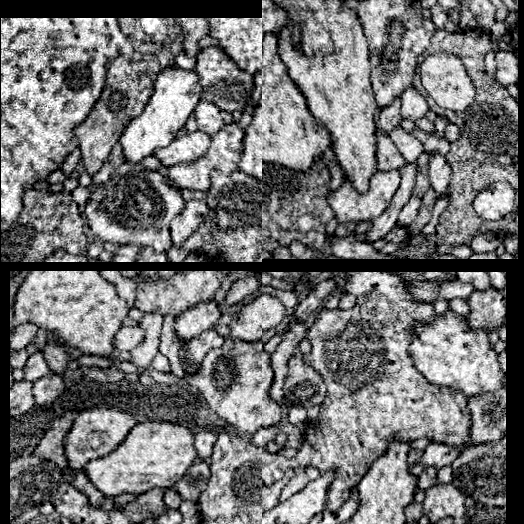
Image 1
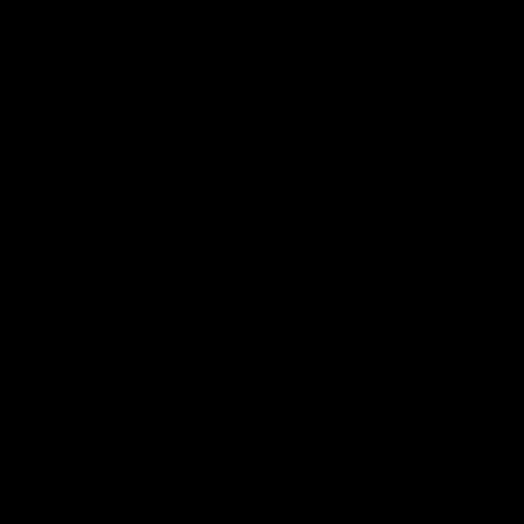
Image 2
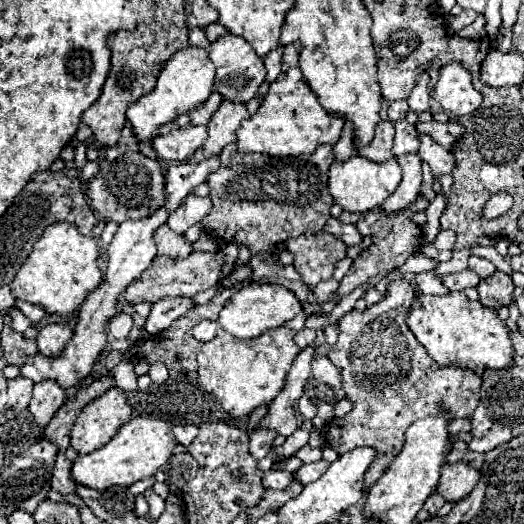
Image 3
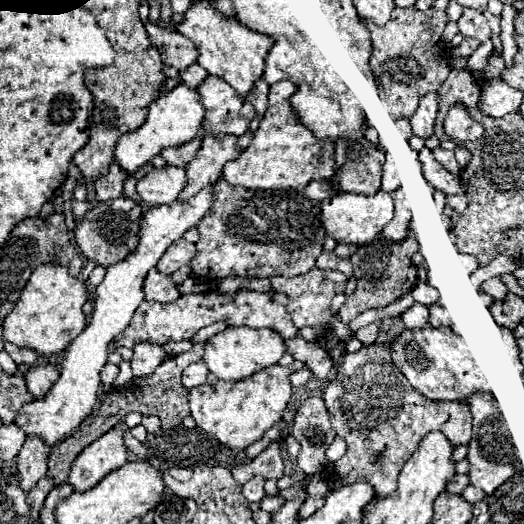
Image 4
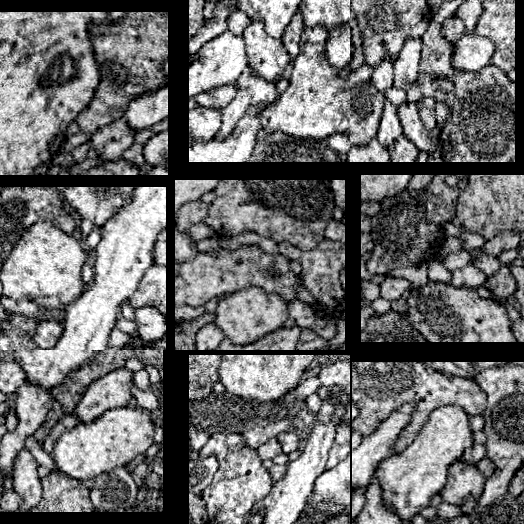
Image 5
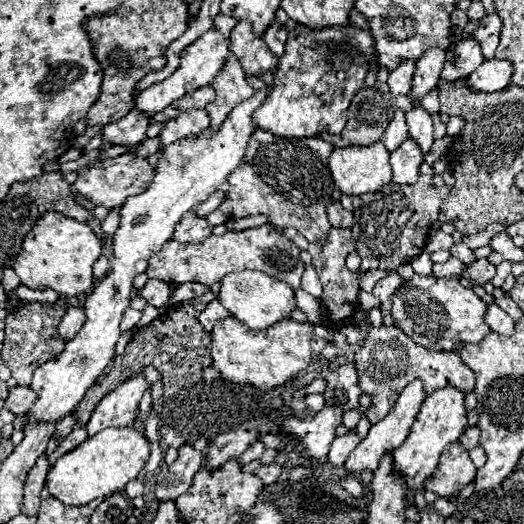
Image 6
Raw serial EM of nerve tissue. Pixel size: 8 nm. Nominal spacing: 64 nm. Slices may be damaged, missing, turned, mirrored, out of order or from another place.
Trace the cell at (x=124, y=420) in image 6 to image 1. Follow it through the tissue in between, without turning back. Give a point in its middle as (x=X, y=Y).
(x=99, y=432)

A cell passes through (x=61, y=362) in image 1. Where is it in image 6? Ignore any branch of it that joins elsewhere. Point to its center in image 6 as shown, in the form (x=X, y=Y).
(x=74, y=320)

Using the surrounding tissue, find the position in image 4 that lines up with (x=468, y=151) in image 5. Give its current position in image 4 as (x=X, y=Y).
(x=490, y=187)

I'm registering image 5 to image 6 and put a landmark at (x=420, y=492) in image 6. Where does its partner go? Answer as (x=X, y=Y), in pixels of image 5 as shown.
(x=423, y=498)

